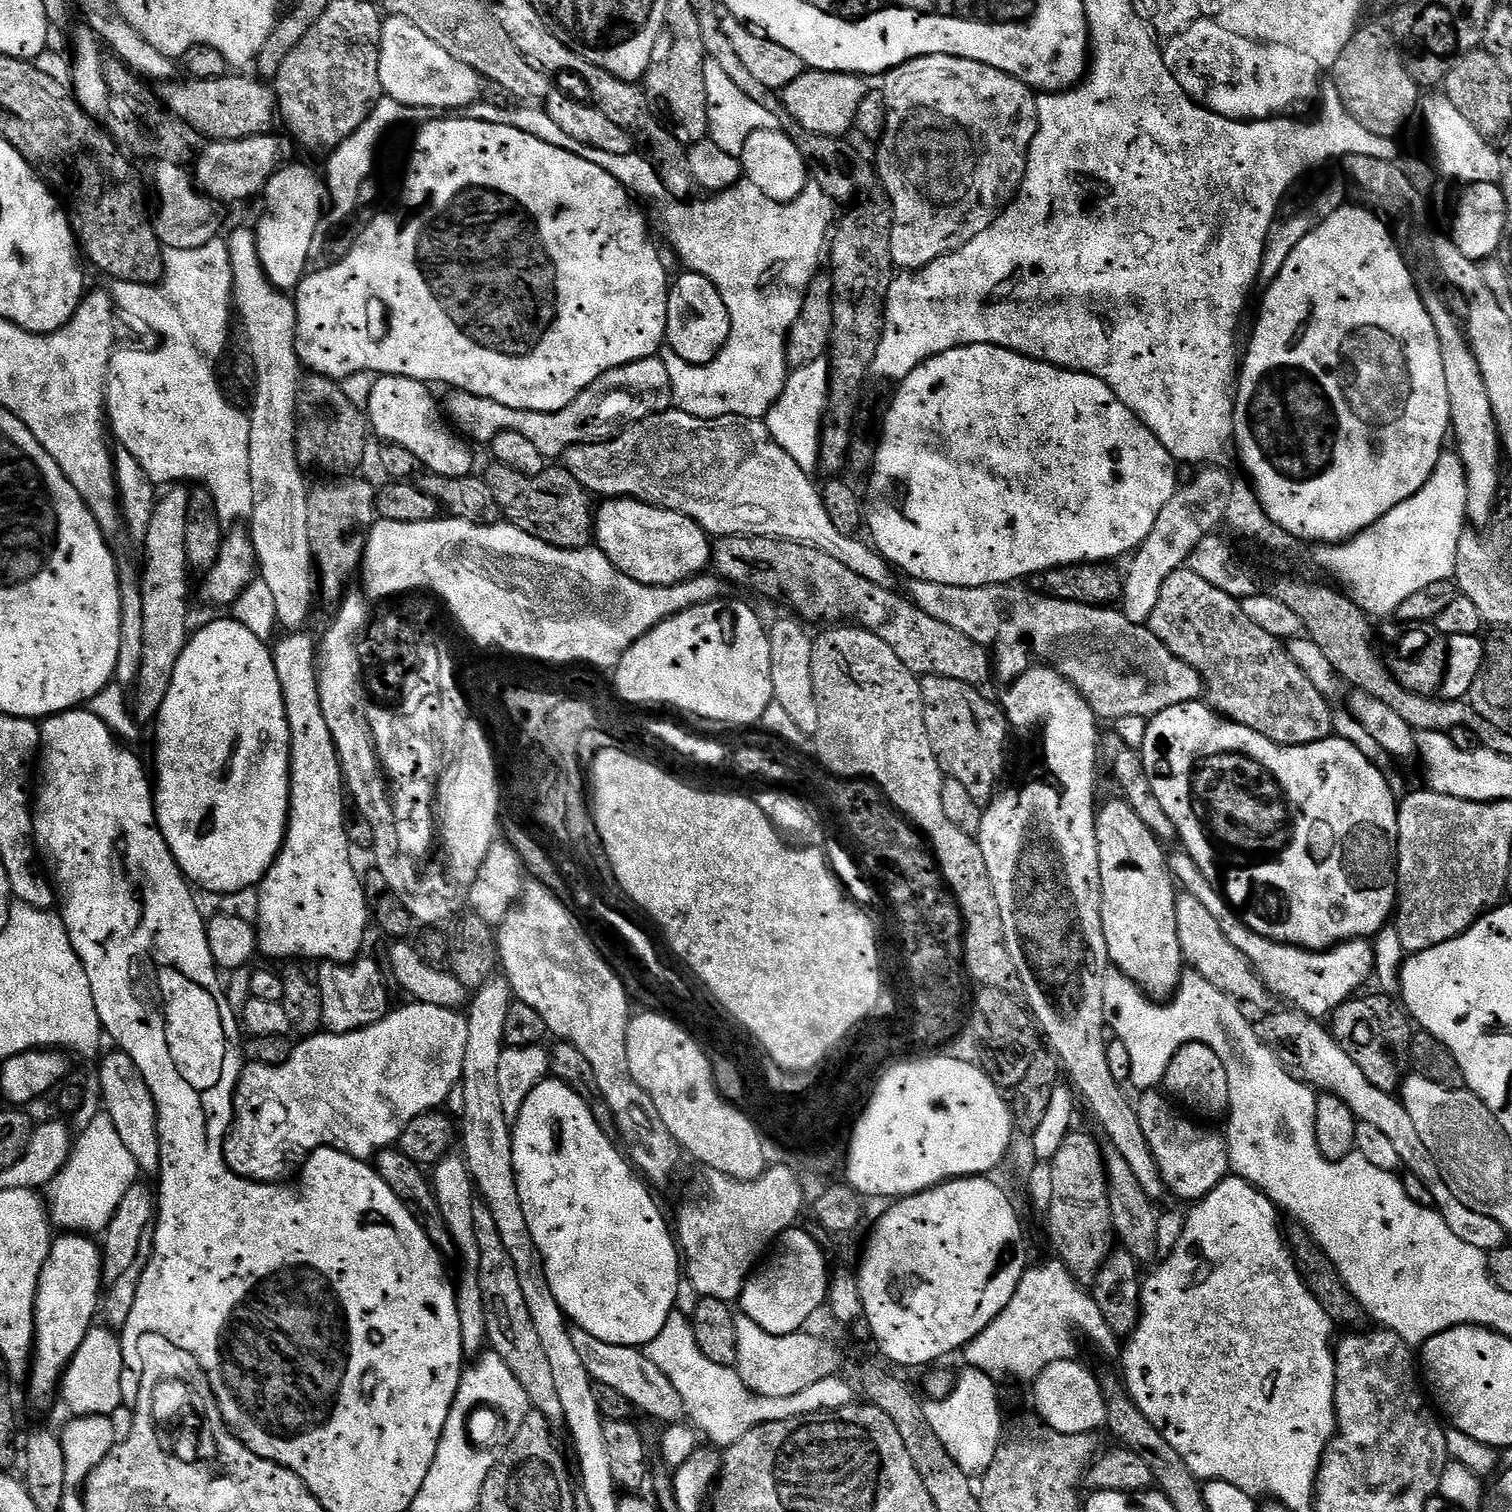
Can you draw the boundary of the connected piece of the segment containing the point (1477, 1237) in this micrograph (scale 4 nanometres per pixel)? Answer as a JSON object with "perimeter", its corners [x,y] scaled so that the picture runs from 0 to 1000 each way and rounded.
{"perimeter":[[[849,669],[852,669],[847,669],[842,673],[841,683],[845,687],[854,690],[855,694],[857,695],[857,701],[860,703],[859,711],[868,720],[874,720],[872,721],[874,723],[888,726],[888,729],[893,731],[897,741],[906,742],[906,745],[915,747],[918,751],[925,763],[927,771],[932,776],[936,776],[942,780],[946,789],[948,790],[948,795],[952,805],[958,809],[959,813],[962,813],[962,816],[964,816],[964,819],[967,819],[967,821],[982,827],[995,825],[996,815],[993,811],[991,811],[991,808],[988,808],[988,806],[983,806],[983,803],[978,803],[967,795],[964,795],[964,792],[962,792],[957,780],[952,776],[952,772],[943,761],[940,753],[938,753],[938,747],[935,742],[933,742],[933,737],[930,737],[928,729],[921,723],[911,721],[911,718],[909,718],[906,713],[901,710],[901,707],[896,704],[896,700],[893,700],[893,697],[888,694],[888,692],[884,690],[880,682],[874,675],[868,674],[863,669]]]}

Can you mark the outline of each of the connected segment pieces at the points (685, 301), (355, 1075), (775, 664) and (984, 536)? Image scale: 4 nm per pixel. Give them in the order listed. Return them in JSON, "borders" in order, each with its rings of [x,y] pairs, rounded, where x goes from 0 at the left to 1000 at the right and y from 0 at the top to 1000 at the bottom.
{"borders":[[[[450,179],[442,191],[441,229],[456,241],[469,241],[479,231],[482,224],[483,208],[472,187],[461,180]]],[[[271,663],[263,668],[257,669],[253,674],[247,679],[240,680],[238,682],[224,683],[215,682],[214,684],[207,684],[200,688],[201,691],[194,692],[193,699],[187,705],[179,706],[175,704],[165,703],[159,710],[159,716],[156,718],[155,727],[159,746],[148,755],[148,767],[152,772],[157,773],[157,776],[171,776],[176,771],[183,768],[187,761],[194,760],[197,758],[203,759],[222,759],[224,762],[230,762],[235,767],[245,768],[252,759],[260,759],[264,755],[265,750],[275,739],[282,735],[290,733],[295,728],[298,720],[305,715],[306,705],[308,704],[309,685],[310,677],[309,671],[300,667],[284,665],[284,664]]],[[[528,409],[516,410],[508,415],[509,422],[509,448],[512,451],[512,465],[520,470],[528,483],[535,488],[541,483],[541,464],[538,464],[538,448],[536,446],[538,421]]],[[[642,228],[638,230],[626,231],[611,241],[608,241],[599,251],[595,252],[593,259],[583,281],[582,297],[579,306],[573,315],[573,352],[577,354],[576,359],[591,376],[597,378],[603,384],[620,385],[623,388],[655,388],[675,385],[677,381],[685,381],[696,376],[705,376],[720,372],[738,372],[740,368],[751,366],[758,358],[769,335],[774,332],[778,324],[779,308],[775,301],[766,292],[750,273],[745,269],[726,250],[718,246],[707,246],[682,238],[673,233],[657,228]]]]}

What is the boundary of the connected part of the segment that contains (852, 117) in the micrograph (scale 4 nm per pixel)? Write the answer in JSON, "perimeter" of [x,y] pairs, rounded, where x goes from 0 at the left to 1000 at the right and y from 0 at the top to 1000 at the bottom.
{"perimeter":[[[532,46],[522,57],[518,58],[517,63],[519,73],[532,85],[532,88],[543,91],[558,91],[561,87],[564,87],[568,70],[575,60],[575,54],[564,48]]]}

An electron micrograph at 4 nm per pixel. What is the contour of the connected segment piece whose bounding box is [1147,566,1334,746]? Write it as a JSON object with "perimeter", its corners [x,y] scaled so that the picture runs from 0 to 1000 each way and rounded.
{"perimeter":[[[785,374],[774,380],[774,382],[769,385],[766,401],[763,401],[763,406],[761,406],[759,415],[771,427],[774,433],[793,444],[794,449],[796,450],[799,468],[807,472],[810,476],[824,480],[835,485],[835,488],[840,488],[840,491],[851,493],[864,493],[882,486],[882,468],[878,466],[880,466],[879,461],[874,459],[869,451],[864,448],[861,443],[858,443],[858,440],[856,435],[853,435],[848,424],[837,419],[837,417],[833,416],[830,411],[827,411],[820,397],[813,393],[808,393],[806,388],[800,388],[800,385],[792,382],[792,380],[788,378]]]}

